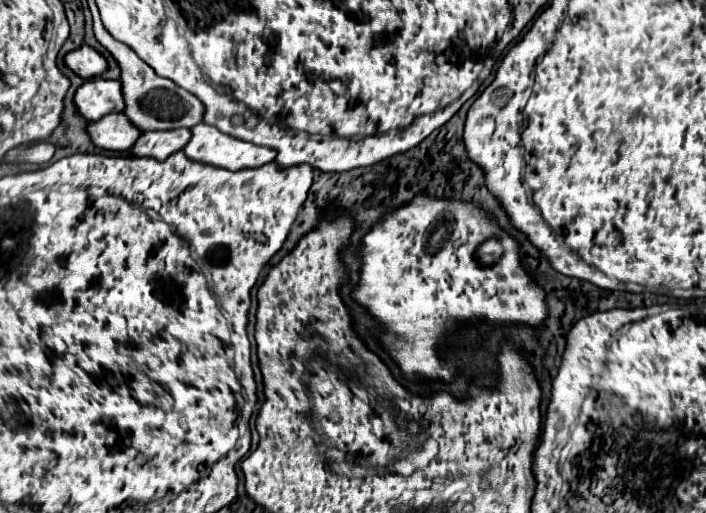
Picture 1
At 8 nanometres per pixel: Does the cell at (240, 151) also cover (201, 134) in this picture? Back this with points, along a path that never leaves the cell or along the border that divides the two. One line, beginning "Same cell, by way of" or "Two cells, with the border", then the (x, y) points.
Same cell, by way of (216, 149)

